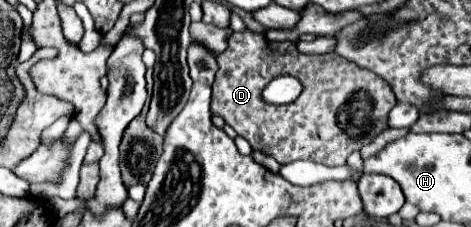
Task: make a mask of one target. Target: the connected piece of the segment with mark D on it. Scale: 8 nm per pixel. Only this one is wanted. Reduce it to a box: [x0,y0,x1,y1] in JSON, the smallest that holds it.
[212,29,396,167]

